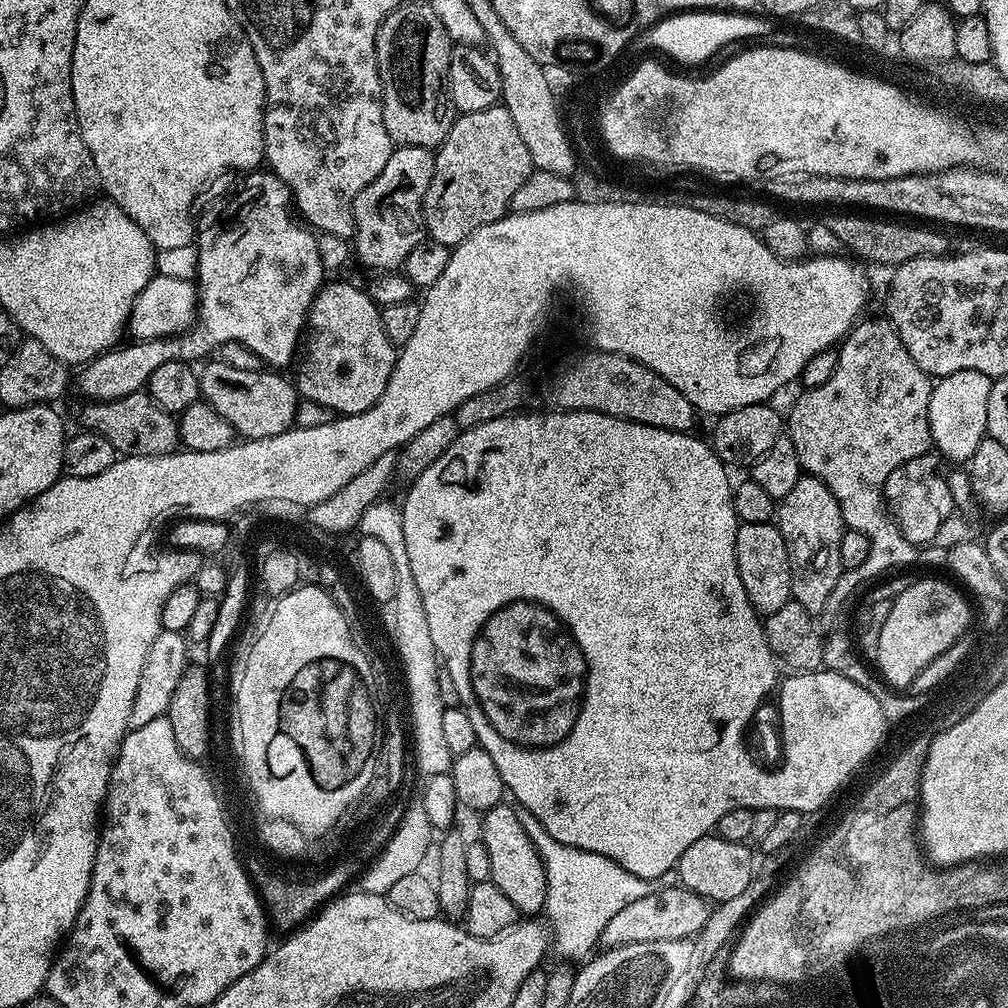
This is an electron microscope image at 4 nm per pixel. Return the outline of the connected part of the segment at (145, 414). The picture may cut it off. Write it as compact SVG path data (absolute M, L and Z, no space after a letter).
M141 390L126 394L126 398L97 400L85 405L80 412L79 427L105 436L121 457L165 456L167 452L177 451L180 439L177 417L162 410L162 406L153 402L147 391Z

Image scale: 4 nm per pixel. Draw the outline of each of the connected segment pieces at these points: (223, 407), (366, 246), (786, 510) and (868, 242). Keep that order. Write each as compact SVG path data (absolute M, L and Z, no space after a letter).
M207 364L198 372L202 400L229 423L233 433L257 440L277 436L293 427L298 393L289 377L287 380L284 374L276 370L255 372L252 368L235 368L232 364Z
M400 146L393 151L390 162L386 162L386 167L382 169L382 174L378 174L378 178L374 178L374 182L370 182L370 186L366 186L366 190L362 190L352 203L352 213L356 223L355 259L357 256L366 267L376 268L372 270L377 273L390 272L403 265L406 254L410 254L410 250L414 250L414 246L418 246L426 236L423 202L426 190L430 186L430 178L434 178L435 165L436 152L433 149L422 146L410 146L409 148Z
M807 474L801 475L800 481L790 489L790 494L786 494L778 501L778 527L786 542L790 558L792 599L797 600L810 613L823 613L826 598L830 598L830 590L834 590L834 582L838 582L842 571L838 546L842 546L842 534L846 530L846 518L840 513L834 494L830 494L828 487L818 478Z
M868 214L856 215L860 216L827 217L826 223L830 230L834 230L834 234L838 234L841 245L847 251L849 248L853 252L849 253L861 261L869 260L872 264L899 266L908 260L923 256L949 255L948 240L940 233L943 231L937 230L935 227L921 226L916 222L897 222L892 218L873 218Z

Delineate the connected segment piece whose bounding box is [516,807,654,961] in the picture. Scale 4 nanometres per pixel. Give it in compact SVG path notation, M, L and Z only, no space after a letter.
M517 807L516 813L518 822L522 822L522 830L530 834L530 842L534 842L542 858L542 866L546 870L544 912L550 923L555 947L556 944L560 947L562 955L569 956L572 960L583 961L593 951L591 948L600 944L600 935L602 930L606 930L606 922L610 922L610 918L614 918L618 910L630 906L630 902L638 902L638 898L646 898L646 894L654 890L653 881L638 878L630 874L630 870L622 870L618 862L602 854L594 854L590 850L578 850L574 846L566 846L550 838L542 822L538 822L538 818L530 814L530 810Z

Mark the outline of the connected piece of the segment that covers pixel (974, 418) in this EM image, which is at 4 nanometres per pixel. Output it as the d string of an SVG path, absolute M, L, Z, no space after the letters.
M958 370L958 374L941 376L933 383L928 407L930 434L935 451L949 462L966 462L978 450L978 442L986 438L986 402L990 402L990 386L993 377L978 374L978 370Z

